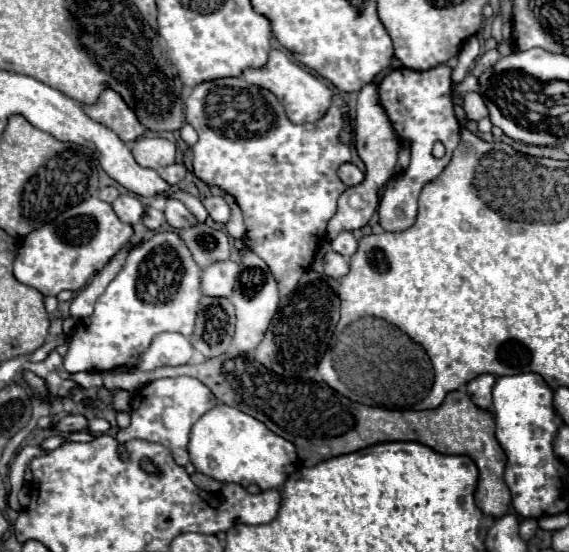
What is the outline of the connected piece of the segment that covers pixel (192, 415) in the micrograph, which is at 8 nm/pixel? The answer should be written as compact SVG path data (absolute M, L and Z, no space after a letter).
M171 377L171 379L159 379L153 383L147 383L139 391L133 393L131 401L131 425L127 429L119 429L117 439L119 443L131 441L131 439L147 439L151 443L161 443L167 449L171 449L173 459L179 465L189 463L189 435L191 427L197 423L201 415L205 415L211 407L219 405L215 395L193 377Z

